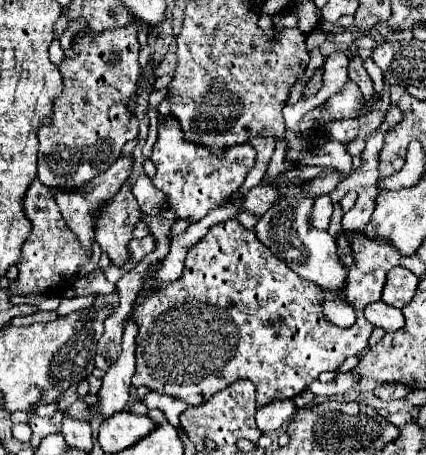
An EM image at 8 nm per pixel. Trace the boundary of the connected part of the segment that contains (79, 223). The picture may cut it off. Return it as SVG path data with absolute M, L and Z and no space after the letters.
M124 154L124 156L120 156L120 158L114 162L114 166L112 166L110 170L106 170L102 176L94 178L92 182L88 182L84 188L74 190L74 192L52 190L54 196L56 196L56 202L58 202L58 206L60 206L60 212L62 212L64 220L66 220L66 224L68 224L70 230L78 236L78 240L82 242L82 246L86 246L86 252L92 252L90 248L92 248L92 242L96 240L96 238L94 238L94 226L96 226L96 224L94 224L94 214L102 208L102 204L108 204L108 202L118 194L118 190L122 188L122 184L130 178L132 170L134 170L134 156L132 156L132 154Z

